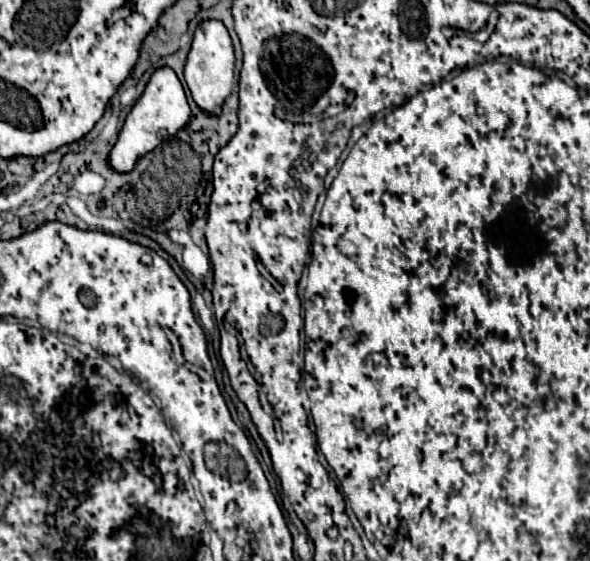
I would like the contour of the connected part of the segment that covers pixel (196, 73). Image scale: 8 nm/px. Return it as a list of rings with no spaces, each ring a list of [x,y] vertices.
[[[204,19],[194,33],[192,47],[188,53],[188,61],[184,67],[186,83],[192,91],[194,101],[210,115],[220,113],[224,99],[230,95],[234,87],[234,47],[228,35],[228,29],[218,19]]]

